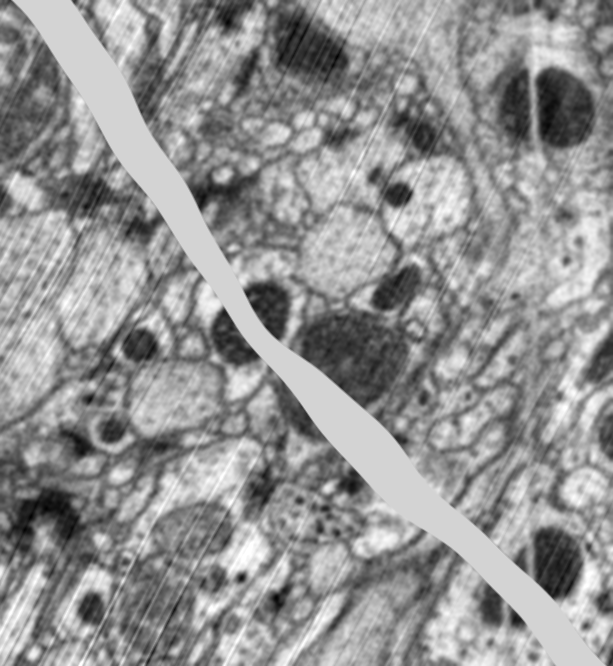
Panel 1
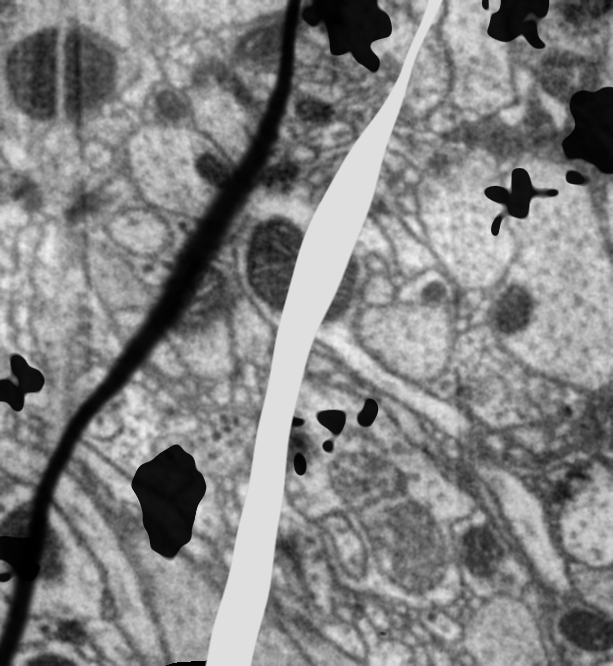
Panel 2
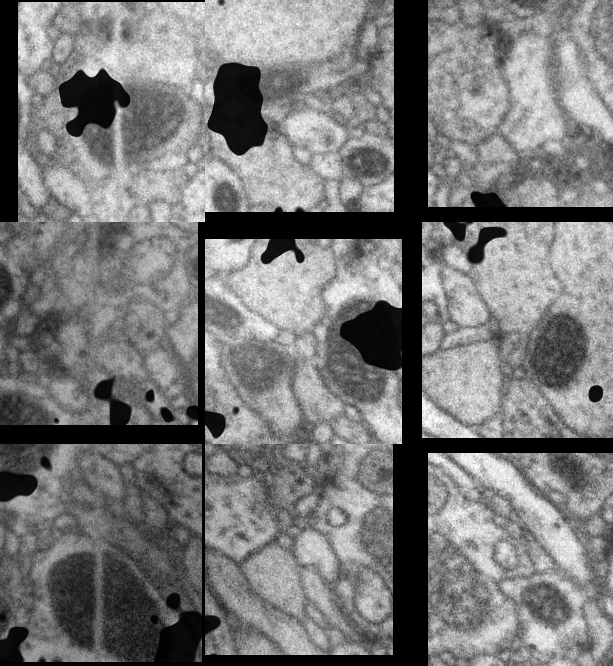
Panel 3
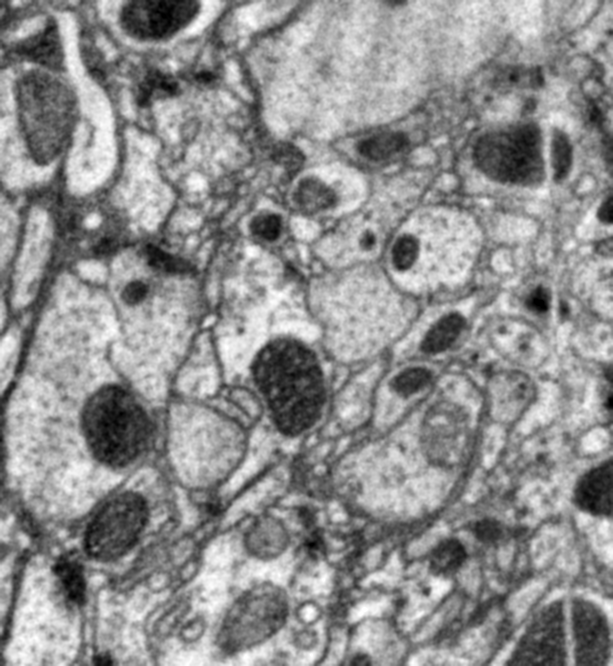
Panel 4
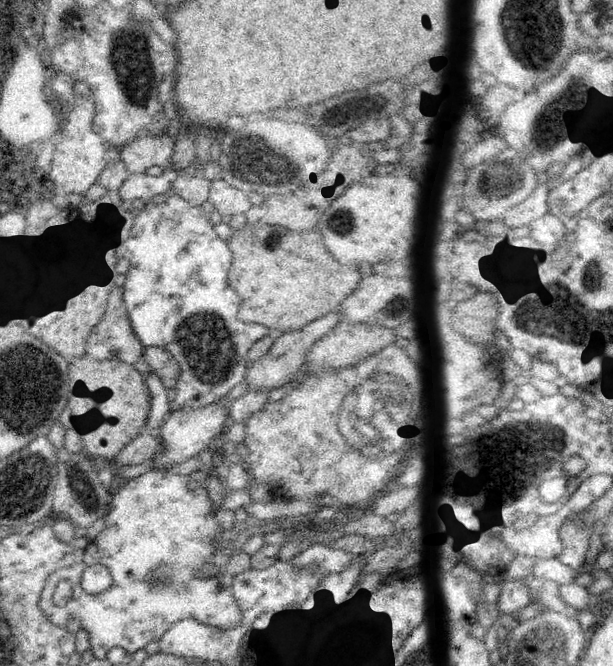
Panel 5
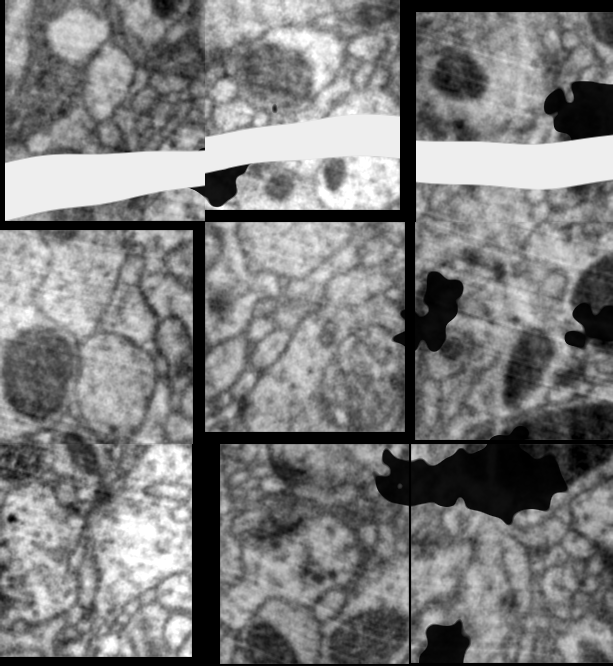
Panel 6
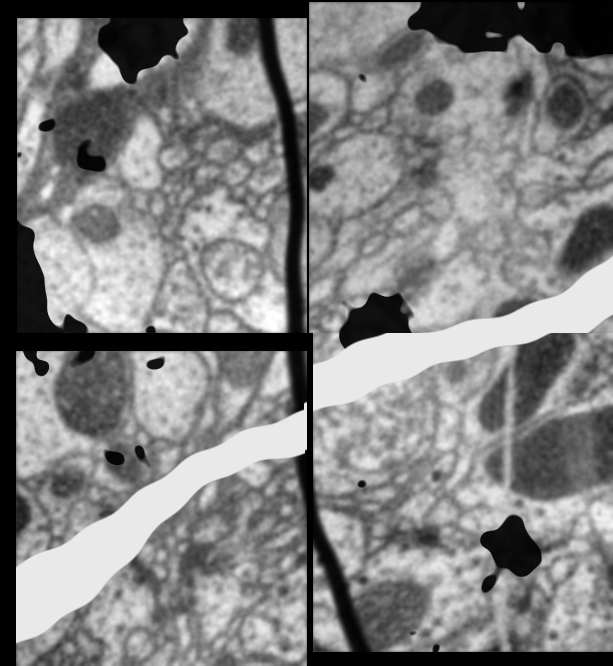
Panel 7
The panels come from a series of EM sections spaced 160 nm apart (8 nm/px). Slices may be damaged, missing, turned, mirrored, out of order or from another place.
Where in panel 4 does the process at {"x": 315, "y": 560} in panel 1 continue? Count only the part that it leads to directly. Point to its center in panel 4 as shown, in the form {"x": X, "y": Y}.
{"x": 377, "y": 652}

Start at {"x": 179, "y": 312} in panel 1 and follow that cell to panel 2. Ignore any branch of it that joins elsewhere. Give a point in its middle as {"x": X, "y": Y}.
{"x": 412, "y": 257}

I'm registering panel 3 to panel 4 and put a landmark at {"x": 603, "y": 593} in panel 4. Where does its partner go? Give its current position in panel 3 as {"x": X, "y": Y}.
{"x": 63, "y": 549}

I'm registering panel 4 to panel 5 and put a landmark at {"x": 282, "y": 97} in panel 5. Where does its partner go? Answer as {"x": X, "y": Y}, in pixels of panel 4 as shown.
{"x": 340, "y": 129}

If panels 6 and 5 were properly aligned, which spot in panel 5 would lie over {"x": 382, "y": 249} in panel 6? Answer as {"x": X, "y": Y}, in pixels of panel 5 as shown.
{"x": 389, "y": 292}

